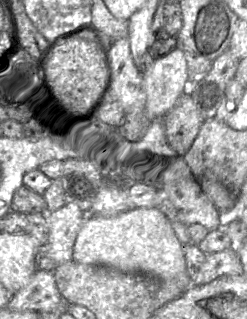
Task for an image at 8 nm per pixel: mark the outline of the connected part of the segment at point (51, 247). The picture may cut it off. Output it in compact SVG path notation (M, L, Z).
M74 203L48 213L49 235L42 251L55 261L56 267L73 260L74 243L85 219L86 213Z

